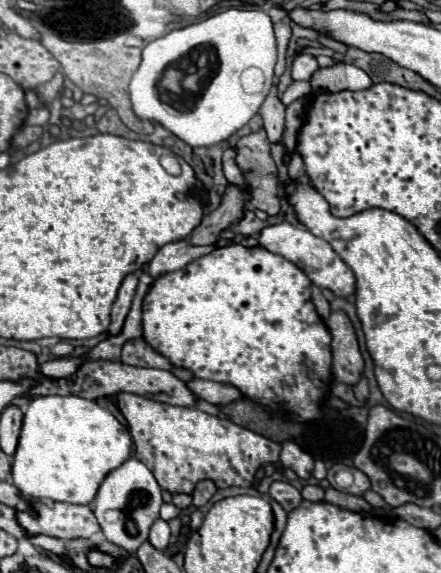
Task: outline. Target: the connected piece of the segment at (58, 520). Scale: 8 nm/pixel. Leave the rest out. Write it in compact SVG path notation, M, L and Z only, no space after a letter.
M32 502L32 508L38 512L38 520L34 520L28 512L16 512L18 522L30 534L50 534L58 538L88 538L100 530L94 512L88 506L56 502L54 508L46 508L40 502Z

